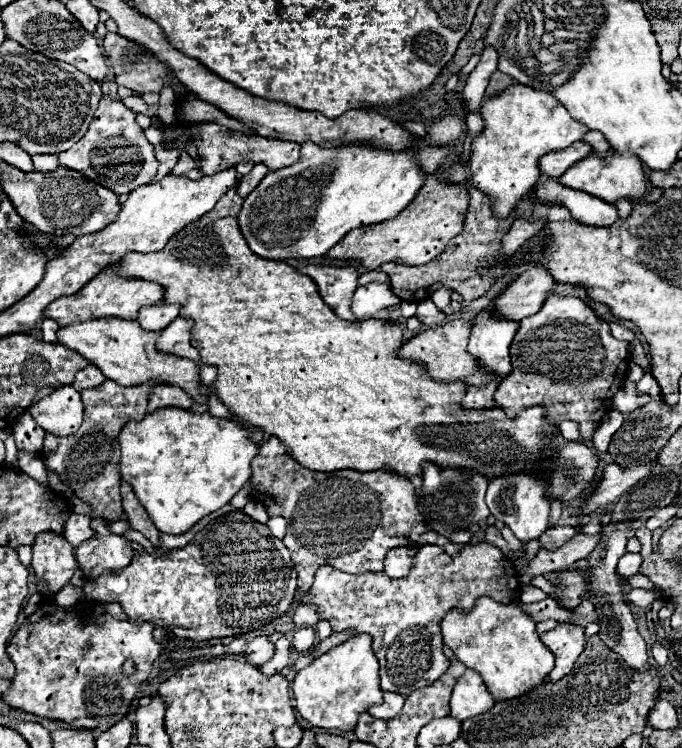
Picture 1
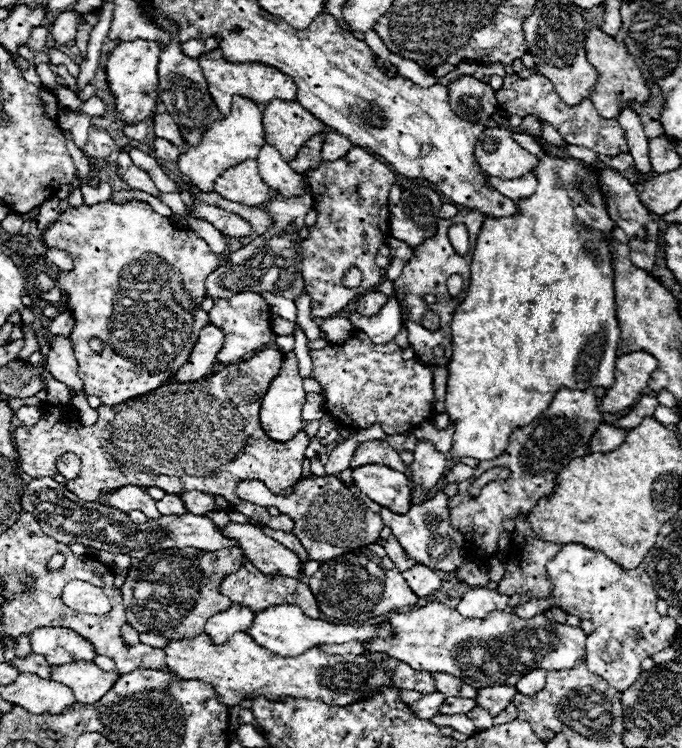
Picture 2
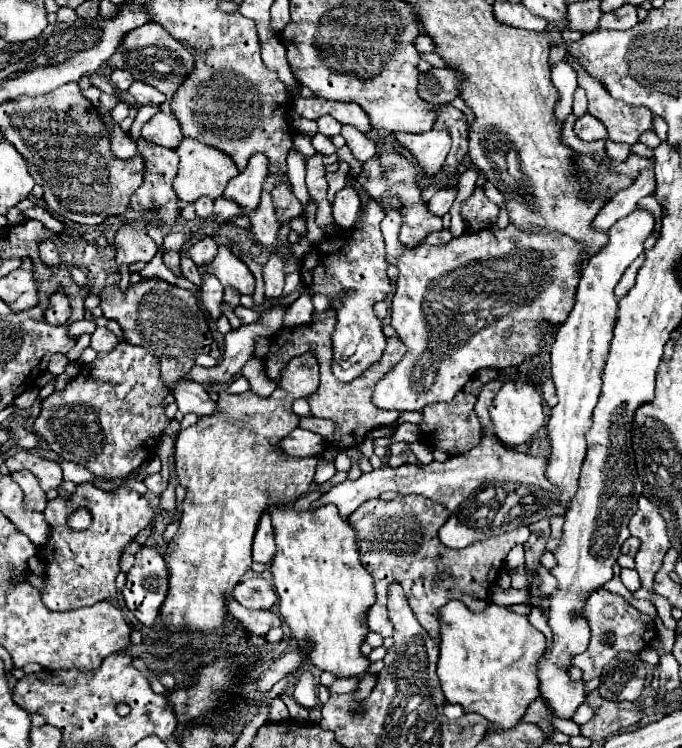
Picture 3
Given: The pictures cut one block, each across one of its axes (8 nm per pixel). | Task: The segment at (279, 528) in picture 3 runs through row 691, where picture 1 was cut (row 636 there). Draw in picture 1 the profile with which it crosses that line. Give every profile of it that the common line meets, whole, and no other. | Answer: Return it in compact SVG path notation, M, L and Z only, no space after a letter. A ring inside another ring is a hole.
M358 634L346 640L344 644L324 652L310 666L302 668L296 674L292 690L294 690L296 710L312 726L354 730L358 716L366 712L372 704L382 702L378 660L372 652L372 636Z

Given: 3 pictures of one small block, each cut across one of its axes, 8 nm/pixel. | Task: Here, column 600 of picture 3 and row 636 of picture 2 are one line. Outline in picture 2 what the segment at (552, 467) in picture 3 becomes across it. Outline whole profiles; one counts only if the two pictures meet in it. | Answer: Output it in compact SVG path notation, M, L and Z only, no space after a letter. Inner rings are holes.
M282 604L282 606L272 606L260 612L254 612L254 624L246 630L246 634L264 646L266 650L280 654L280 656L296 656L302 654L314 646L320 644L342 644L350 640L368 640L374 636L386 638L390 636L390 626L382 624L382 628L376 626L344 626L344 624L330 624L324 620L312 620L308 618L298 606L294 604Z

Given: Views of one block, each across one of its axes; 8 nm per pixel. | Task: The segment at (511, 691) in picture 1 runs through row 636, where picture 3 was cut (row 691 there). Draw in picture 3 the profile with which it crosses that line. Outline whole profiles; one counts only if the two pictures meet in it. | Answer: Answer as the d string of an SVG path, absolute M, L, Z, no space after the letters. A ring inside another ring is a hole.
M452 600L440 610L440 660L438 660L438 678L442 684L442 692L450 704L460 704L464 712L482 714L496 728L510 730L514 728L528 706L540 698L538 690L538 660L546 650L546 638L538 632L526 616L514 614L508 608L488 604L482 614L470 612L462 602Z

